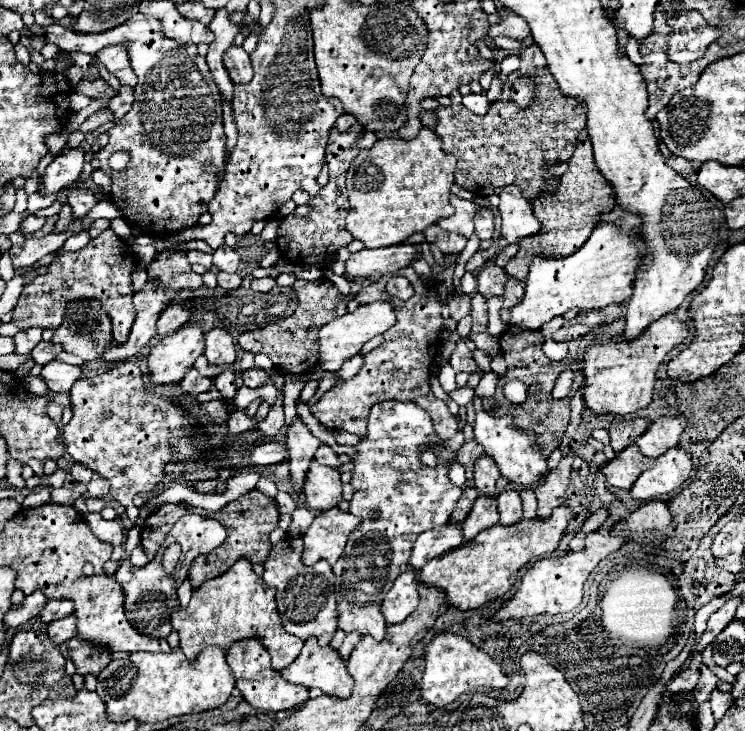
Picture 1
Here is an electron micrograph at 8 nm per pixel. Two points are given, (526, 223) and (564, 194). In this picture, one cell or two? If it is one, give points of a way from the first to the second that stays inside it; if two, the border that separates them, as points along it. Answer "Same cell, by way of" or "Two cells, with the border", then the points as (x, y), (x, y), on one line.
Two cells, with the border (518, 243), (521, 239), (524, 239), (525, 237), (537, 234), (541, 228), (540, 221), (534, 216), (531, 201)

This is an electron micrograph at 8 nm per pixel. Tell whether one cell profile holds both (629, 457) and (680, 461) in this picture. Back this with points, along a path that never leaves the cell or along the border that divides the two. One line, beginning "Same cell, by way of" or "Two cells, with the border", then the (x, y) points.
Two cells, with the border (630, 491), (630, 488), (632, 488), (634, 482), (636, 482), (636, 480), (638, 480), (638, 478), (646, 470), (649, 470), (655, 464), (655, 459)

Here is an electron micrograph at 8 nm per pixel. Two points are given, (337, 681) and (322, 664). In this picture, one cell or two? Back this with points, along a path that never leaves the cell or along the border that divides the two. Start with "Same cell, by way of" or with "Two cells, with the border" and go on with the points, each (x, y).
Same cell, by way of (328, 673)

